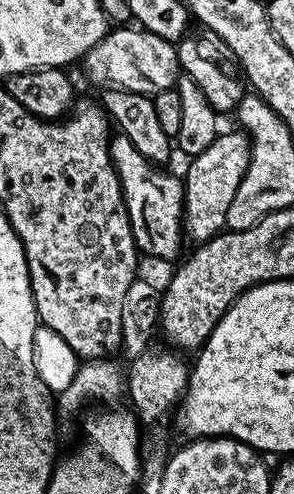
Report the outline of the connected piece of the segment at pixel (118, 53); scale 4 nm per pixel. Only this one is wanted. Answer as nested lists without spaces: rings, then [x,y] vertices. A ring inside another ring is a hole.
[[[138,26],[112,27],[107,36],[87,52],[81,64],[82,67],[87,67],[87,76],[95,84],[144,94],[175,88],[181,75],[176,45],[157,34],[145,32]]]

